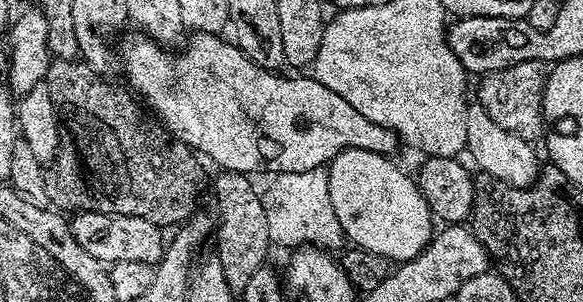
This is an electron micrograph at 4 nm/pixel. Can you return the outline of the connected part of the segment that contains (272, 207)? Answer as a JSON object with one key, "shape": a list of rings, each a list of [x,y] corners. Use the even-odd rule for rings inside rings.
{"shape":[[[324,169],[308,170],[298,174],[278,174],[261,194],[261,203],[267,212],[267,228],[272,241],[297,242],[301,248],[320,248],[333,252],[343,242],[339,216],[331,208],[329,175]]]}

